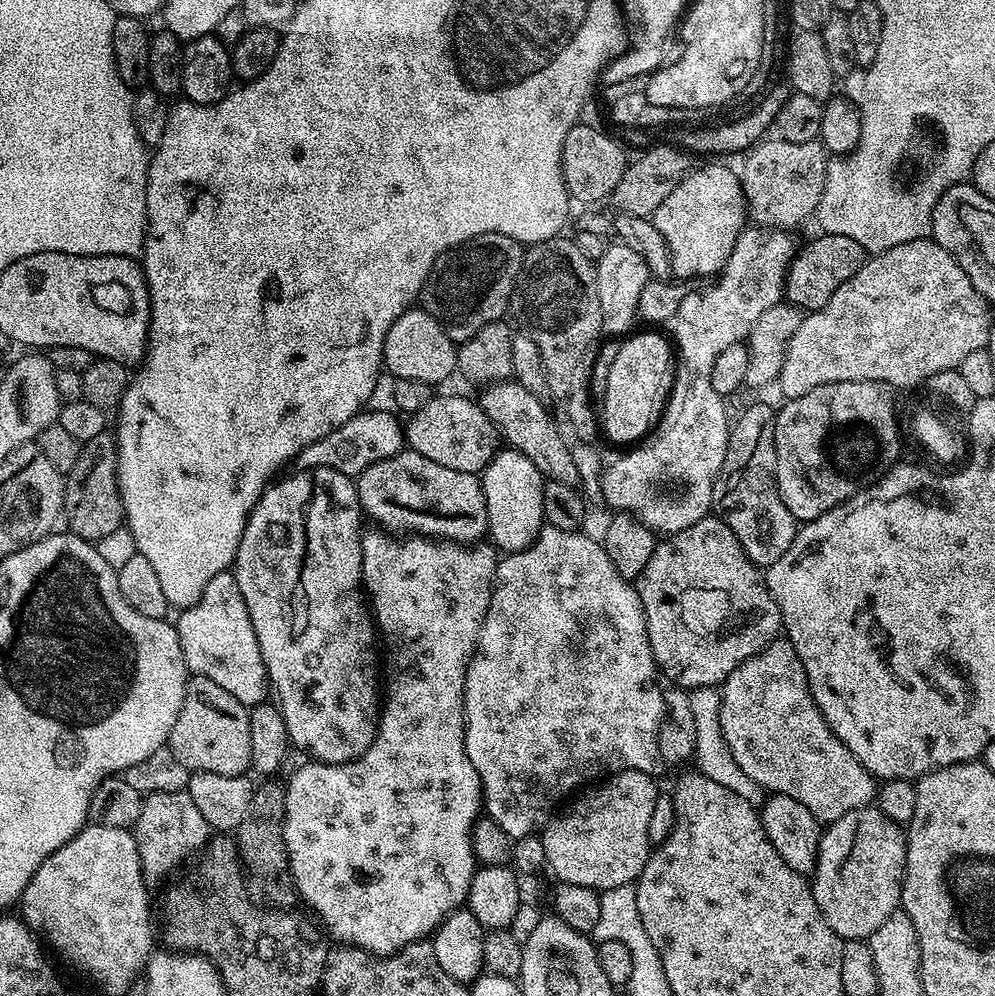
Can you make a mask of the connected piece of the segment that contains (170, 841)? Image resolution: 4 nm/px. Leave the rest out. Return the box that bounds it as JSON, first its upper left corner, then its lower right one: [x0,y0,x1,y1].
[134,790,210,882]

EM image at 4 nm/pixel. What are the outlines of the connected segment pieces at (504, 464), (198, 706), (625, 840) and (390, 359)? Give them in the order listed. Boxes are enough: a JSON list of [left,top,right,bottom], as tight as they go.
[[479,447,546,554],[167,675,252,775],[539,772,658,892],[384,306,457,386]]

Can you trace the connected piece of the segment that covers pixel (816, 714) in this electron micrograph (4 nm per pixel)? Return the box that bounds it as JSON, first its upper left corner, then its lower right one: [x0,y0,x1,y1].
[720,638,878,822]

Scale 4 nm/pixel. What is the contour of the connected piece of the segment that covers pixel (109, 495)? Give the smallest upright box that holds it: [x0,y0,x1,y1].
[62,430,125,542]

